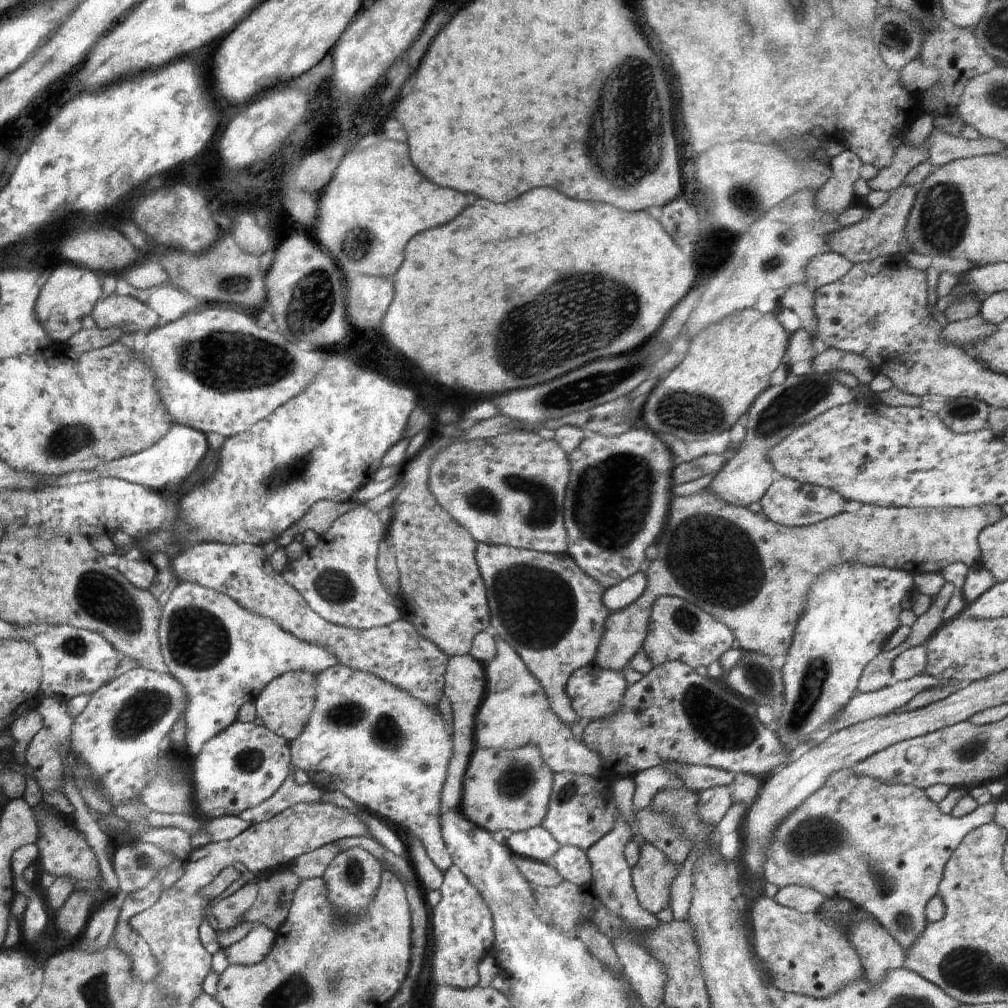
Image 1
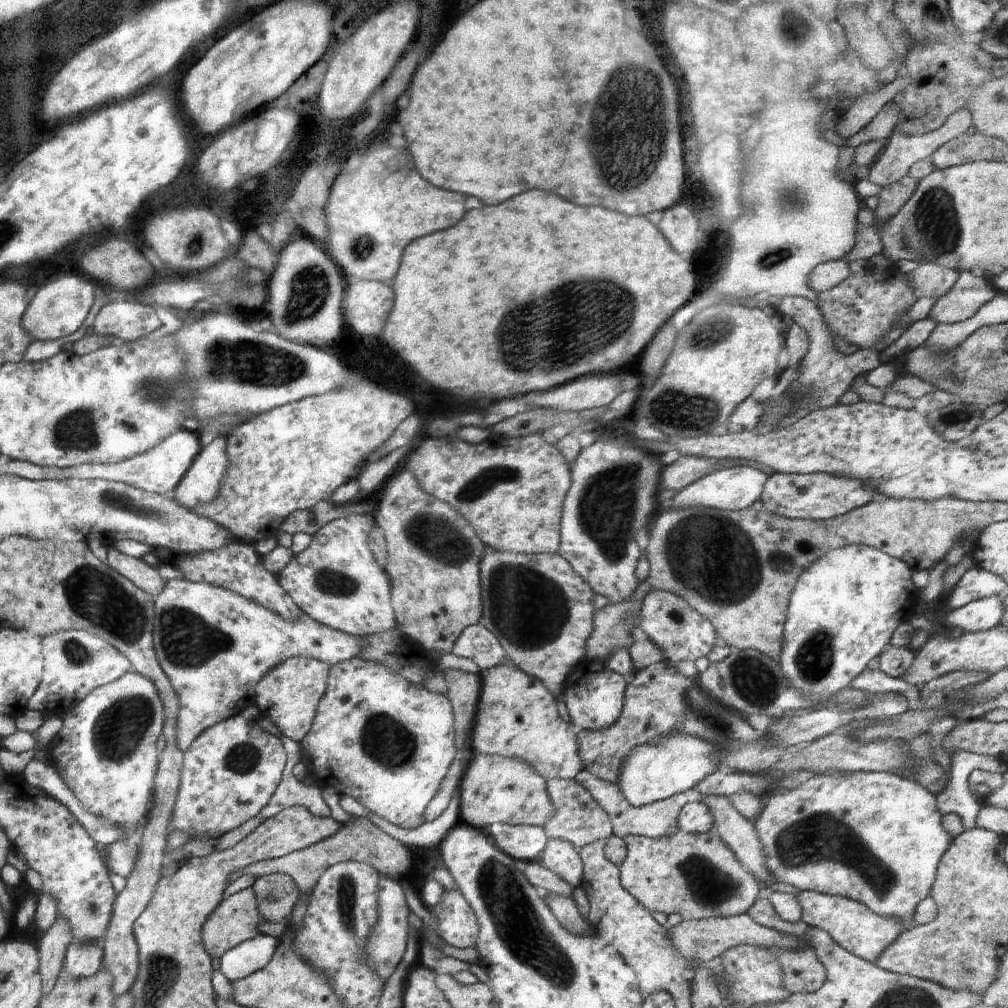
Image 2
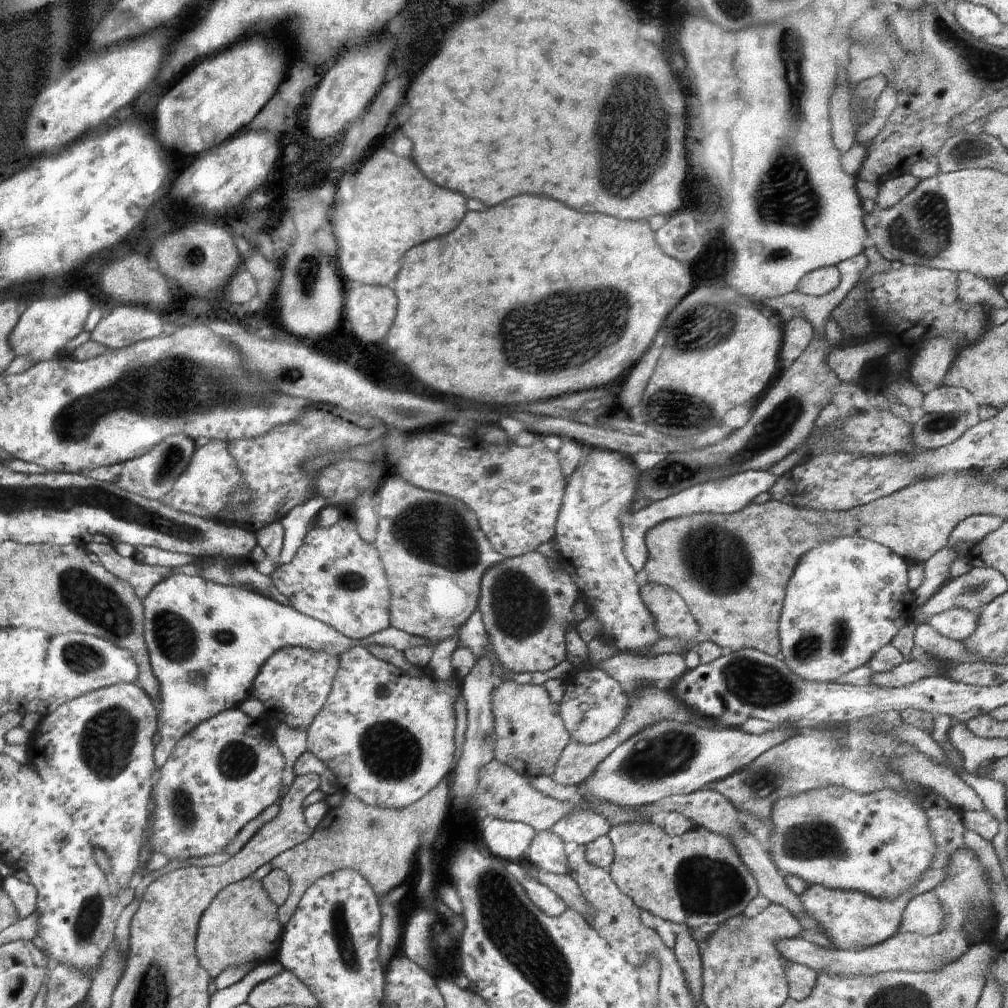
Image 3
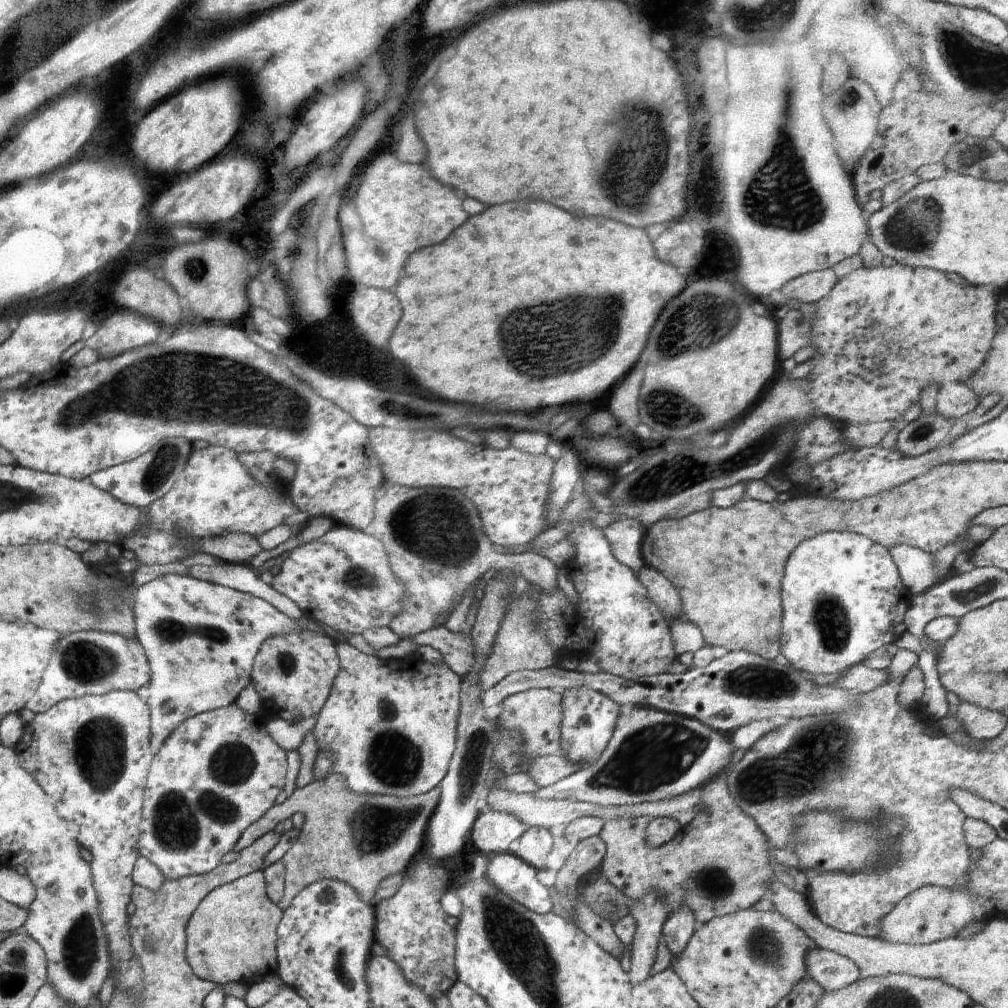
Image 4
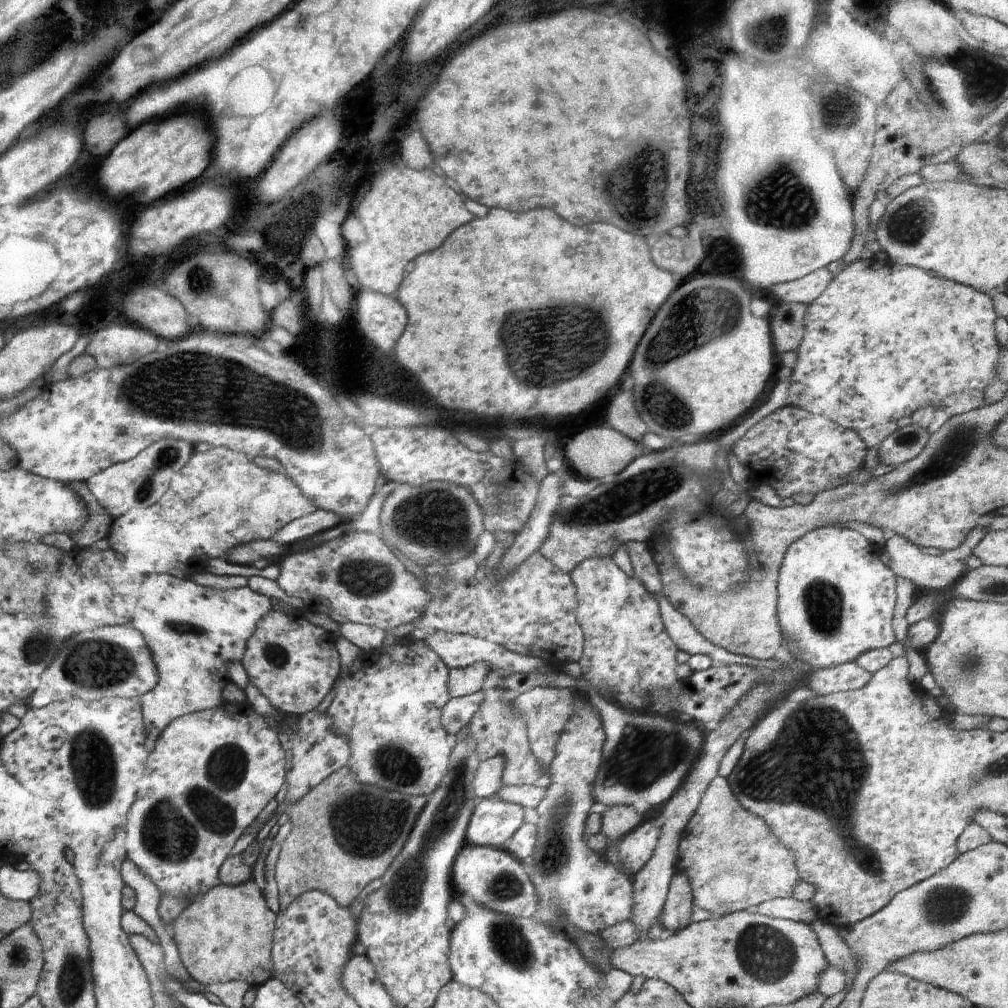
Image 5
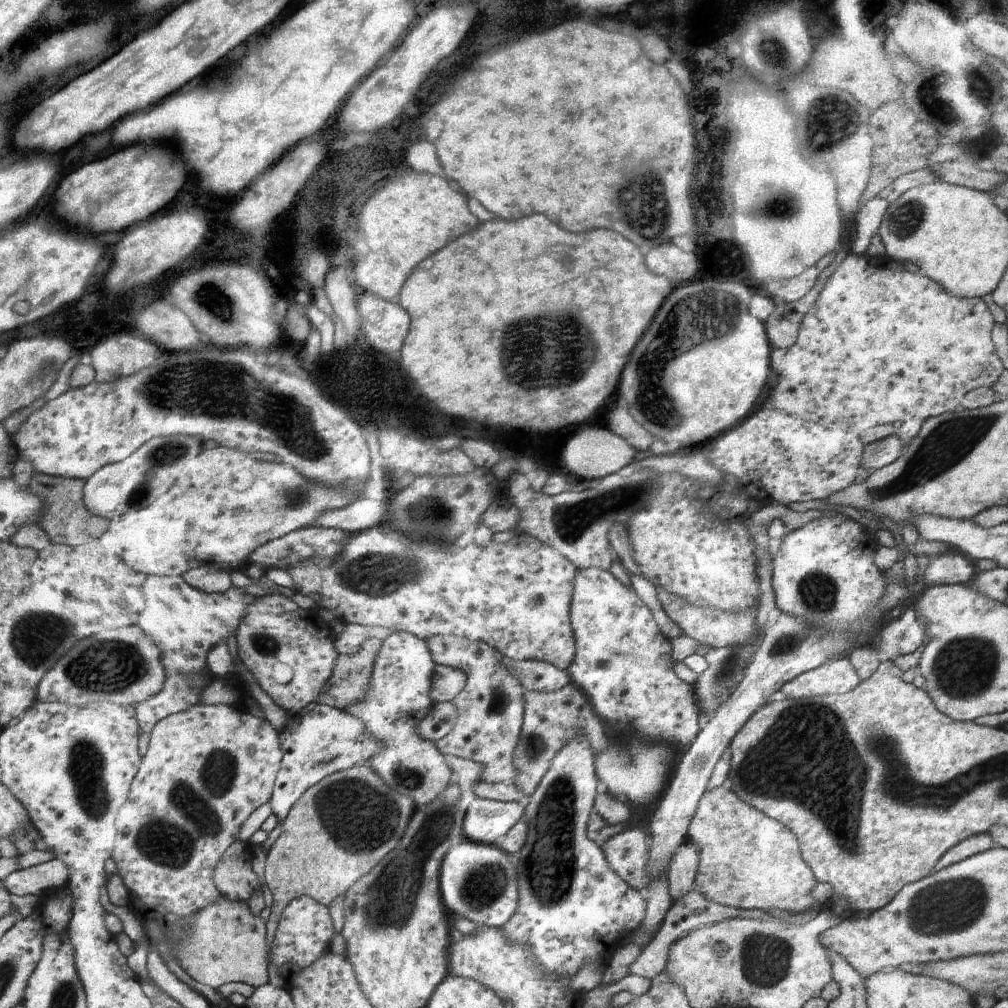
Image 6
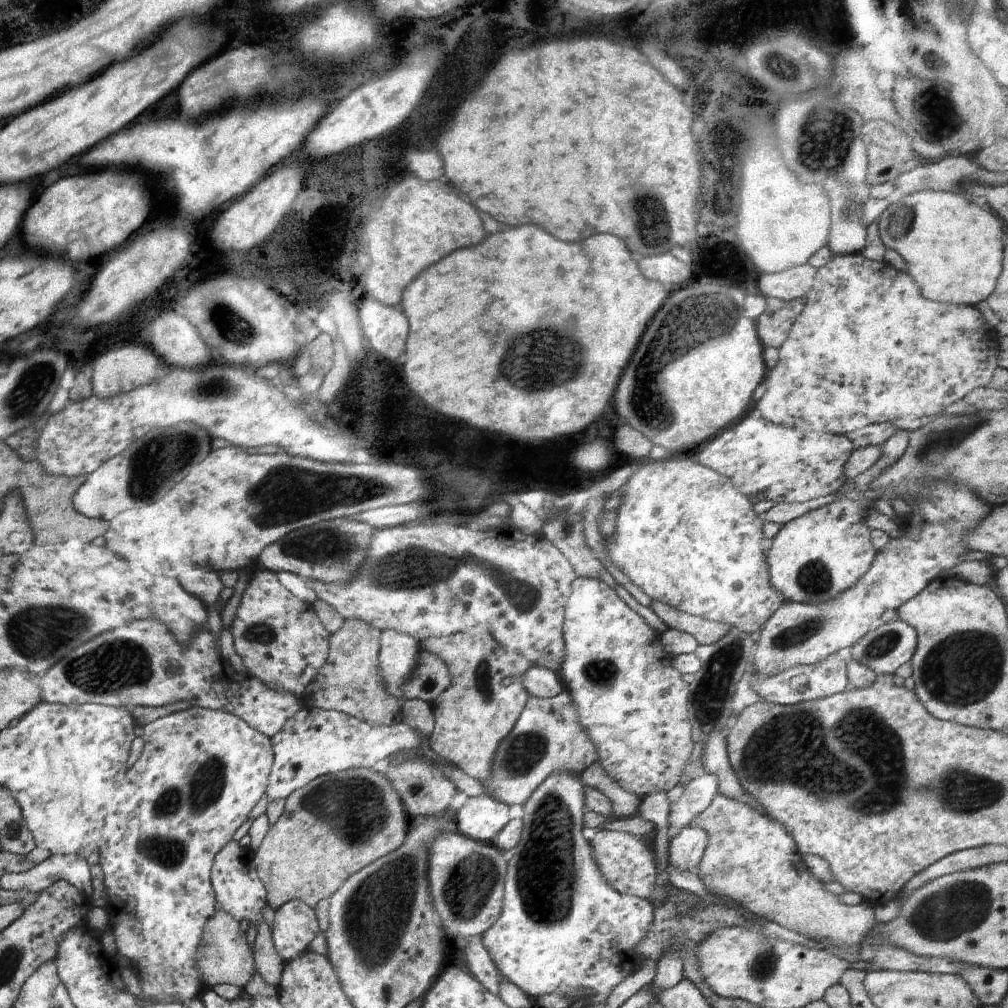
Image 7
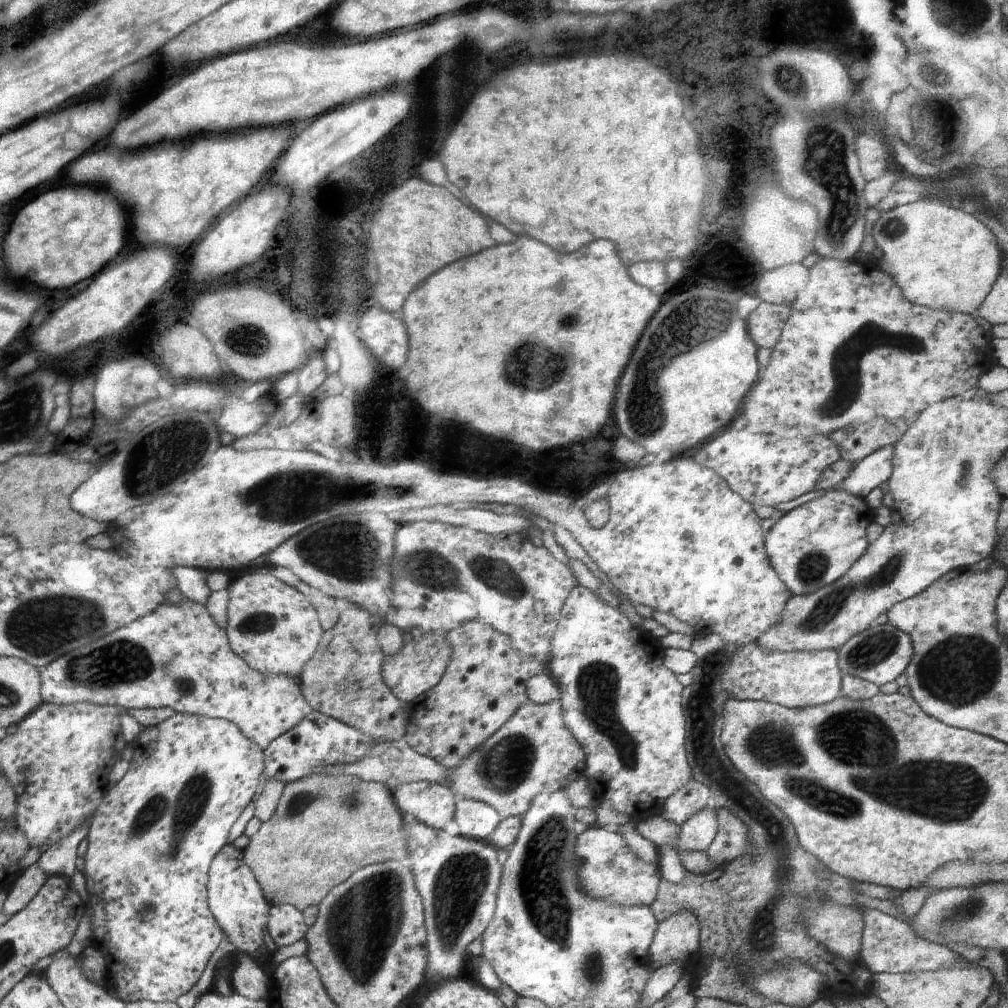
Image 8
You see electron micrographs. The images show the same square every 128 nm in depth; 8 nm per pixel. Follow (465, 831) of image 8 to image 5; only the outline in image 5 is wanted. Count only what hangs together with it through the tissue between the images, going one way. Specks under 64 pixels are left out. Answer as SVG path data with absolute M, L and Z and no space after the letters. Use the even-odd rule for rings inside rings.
M494 797L481 799L469 822L470 844L503 848L522 826L523 814L523 806Z

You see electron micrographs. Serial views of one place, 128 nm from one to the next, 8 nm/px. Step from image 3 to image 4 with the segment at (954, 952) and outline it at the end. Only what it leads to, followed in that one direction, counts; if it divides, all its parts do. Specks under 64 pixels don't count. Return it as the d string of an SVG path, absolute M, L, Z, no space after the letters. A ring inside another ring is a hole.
M820 947L807 955L807 970L824 993L840 991L860 978L860 969L853 960Z

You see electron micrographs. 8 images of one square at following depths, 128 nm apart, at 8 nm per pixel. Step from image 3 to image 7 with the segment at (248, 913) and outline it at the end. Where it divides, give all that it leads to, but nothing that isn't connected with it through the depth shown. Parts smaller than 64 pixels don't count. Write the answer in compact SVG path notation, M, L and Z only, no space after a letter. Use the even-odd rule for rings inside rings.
M220 908L217 915L210 919L206 928L205 940L198 954L198 964L201 968L205 983L235 984L244 990L246 983L255 971L253 948L248 946L246 933L240 932L240 921L234 918L226 909Z

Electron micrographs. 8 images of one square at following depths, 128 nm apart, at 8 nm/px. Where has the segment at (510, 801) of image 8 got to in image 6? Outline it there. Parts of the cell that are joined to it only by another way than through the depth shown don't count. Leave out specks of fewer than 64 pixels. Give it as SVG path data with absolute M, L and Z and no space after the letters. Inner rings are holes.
M568 681L566 686L551 693L525 690L524 696L524 723L513 761L517 766L517 779L514 784L523 792L519 803L526 805L529 796L533 795L541 780L548 774L557 752L571 739L586 738L595 756L605 751L609 744L600 717L593 710L585 693L572 682Z

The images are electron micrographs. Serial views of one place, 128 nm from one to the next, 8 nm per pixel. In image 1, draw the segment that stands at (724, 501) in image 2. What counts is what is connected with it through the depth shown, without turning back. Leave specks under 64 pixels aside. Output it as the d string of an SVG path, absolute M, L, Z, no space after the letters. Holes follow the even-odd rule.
M813 372L802 376L788 373L779 385L769 386L758 395L756 402L749 408L747 434L742 442L742 448L721 466L706 490L728 504L739 507L746 508L748 504L758 502L766 494L776 476L772 465L767 461L767 454L772 446L825 410L866 397L869 397L866 391L854 393L846 385L836 382L830 372Z

